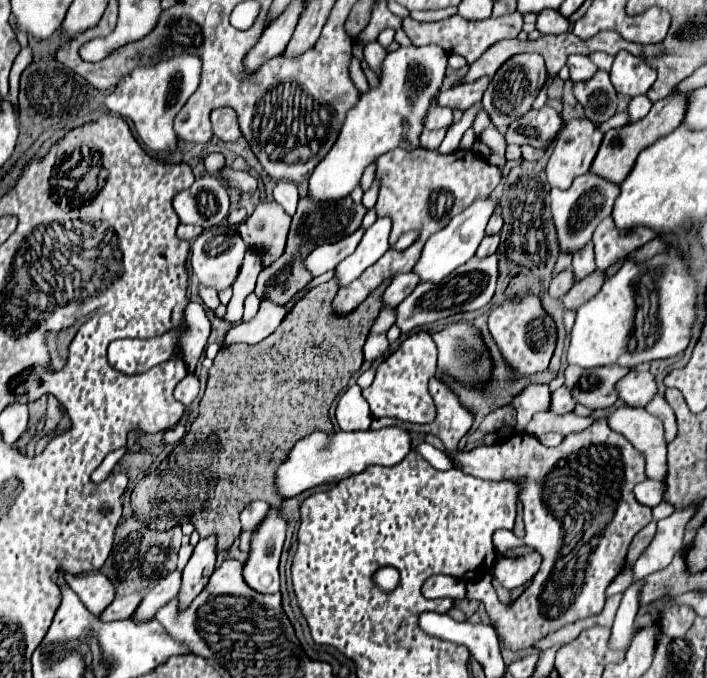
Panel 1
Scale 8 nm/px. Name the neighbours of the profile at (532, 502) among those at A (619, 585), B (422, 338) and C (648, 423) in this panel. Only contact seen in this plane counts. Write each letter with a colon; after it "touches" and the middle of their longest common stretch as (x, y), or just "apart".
A: touches (611, 582)
B: touches (433, 401)
C: touches (629, 443)

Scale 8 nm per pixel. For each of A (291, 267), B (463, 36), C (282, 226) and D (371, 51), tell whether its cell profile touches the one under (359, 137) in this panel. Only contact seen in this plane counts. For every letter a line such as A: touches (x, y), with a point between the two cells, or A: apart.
A: touches (320, 199)
B: touches (431, 44)
C: apart
D: touches (381, 63)

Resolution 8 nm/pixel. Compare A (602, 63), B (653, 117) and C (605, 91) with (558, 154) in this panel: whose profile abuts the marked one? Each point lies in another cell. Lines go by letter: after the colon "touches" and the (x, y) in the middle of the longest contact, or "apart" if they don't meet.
A: apart
B: touches (597, 152)
C: touches (591, 121)

